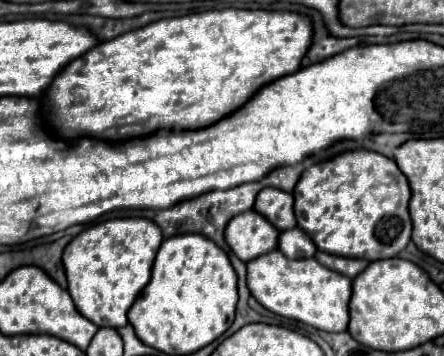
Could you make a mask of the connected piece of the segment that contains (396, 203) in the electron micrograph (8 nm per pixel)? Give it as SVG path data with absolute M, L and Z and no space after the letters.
M351 150L343 152L327 162L309 166L303 176L299 178L293 198L295 198L295 218L297 226L311 236L317 250L331 252L337 256L351 256L351 258L367 258L367 260L381 260L393 258L411 240L411 216L409 216L409 196L411 188L403 172L397 164L373 150Z

